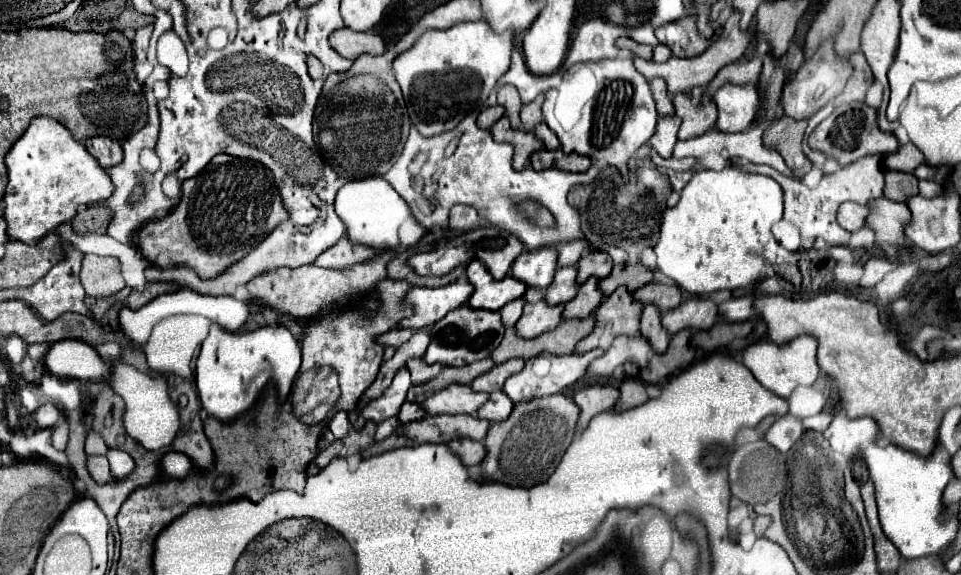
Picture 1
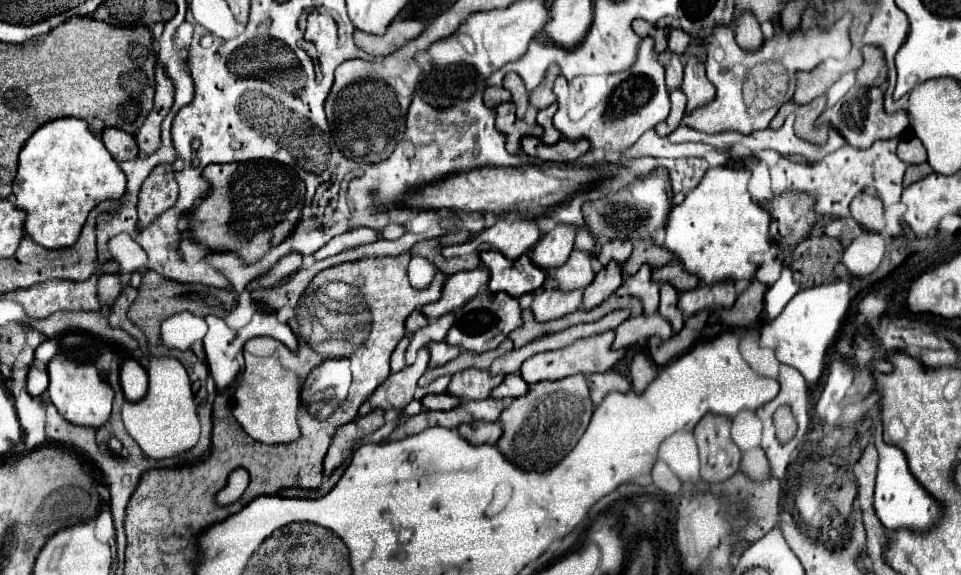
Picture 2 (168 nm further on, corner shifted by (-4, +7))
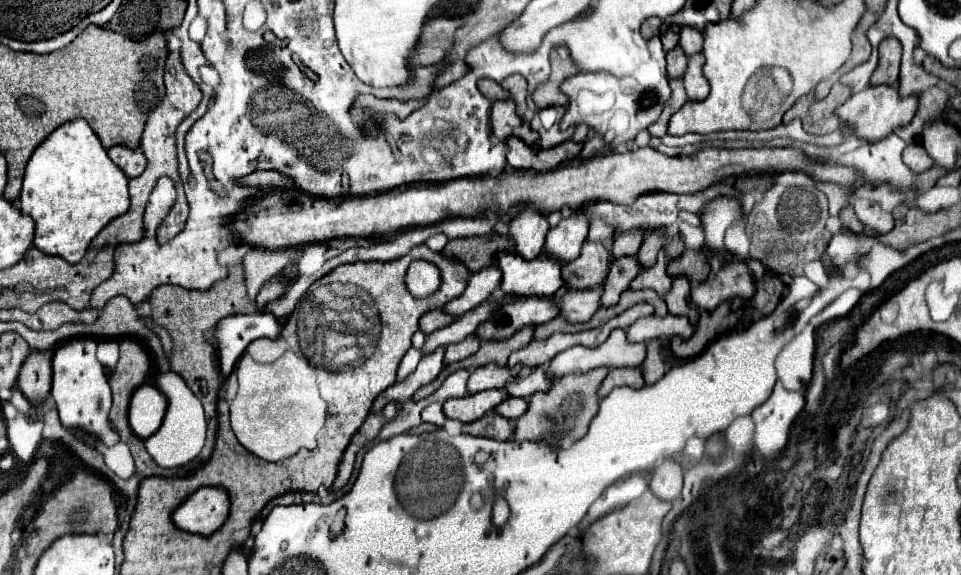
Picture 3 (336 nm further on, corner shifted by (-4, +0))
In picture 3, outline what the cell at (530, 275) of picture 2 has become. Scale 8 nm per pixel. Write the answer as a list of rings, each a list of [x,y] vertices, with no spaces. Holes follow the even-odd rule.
[[[501,253],[497,257],[503,271],[501,289],[517,297],[551,297],[563,287],[561,261],[551,261],[547,253],[527,261],[517,253]]]

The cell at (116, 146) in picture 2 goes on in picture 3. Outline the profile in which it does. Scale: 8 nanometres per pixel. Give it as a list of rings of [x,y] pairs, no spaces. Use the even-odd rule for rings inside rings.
[[[117,145],[117,147],[111,147],[107,153],[109,153],[111,161],[117,167],[121,167],[129,179],[139,177],[147,167],[147,159],[143,157],[141,149],[129,149],[129,147]]]

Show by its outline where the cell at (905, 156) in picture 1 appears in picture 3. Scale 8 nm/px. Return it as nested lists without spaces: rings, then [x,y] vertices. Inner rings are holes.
[[[911,143],[911,145],[907,145],[905,151],[903,151],[903,161],[907,163],[907,167],[909,167],[915,175],[919,175],[919,173],[923,173],[923,171],[927,171],[927,169],[931,169],[931,167],[935,165],[935,163],[931,161],[931,157],[927,155],[927,151],[923,149],[921,143]]]

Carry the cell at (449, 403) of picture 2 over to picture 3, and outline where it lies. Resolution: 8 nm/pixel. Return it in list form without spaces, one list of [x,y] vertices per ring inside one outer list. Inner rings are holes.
[[[487,389],[475,395],[465,395],[461,399],[449,399],[443,405],[443,411],[449,419],[457,419],[461,423],[471,423],[483,417],[487,411],[495,409],[503,399],[507,399],[505,389]]]

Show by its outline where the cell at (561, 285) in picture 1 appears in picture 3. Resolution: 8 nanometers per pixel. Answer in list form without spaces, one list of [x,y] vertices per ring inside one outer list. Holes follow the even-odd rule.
[[[585,241],[583,253],[563,265],[563,279],[569,289],[591,289],[603,285],[611,267],[611,251],[603,243]]]

